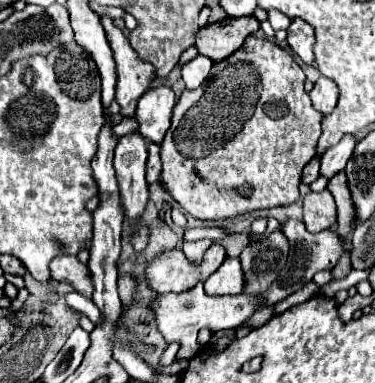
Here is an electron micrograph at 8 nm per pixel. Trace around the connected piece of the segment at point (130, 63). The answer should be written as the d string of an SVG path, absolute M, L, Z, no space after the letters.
M101 16L101 24L111 42L113 58L117 64L115 100L121 106L119 114L123 118L133 118L137 100L155 80L155 68L145 60L139 60L135 50L131 50L131 46L127 44L127 36L119 28L115 28L111 16Z

